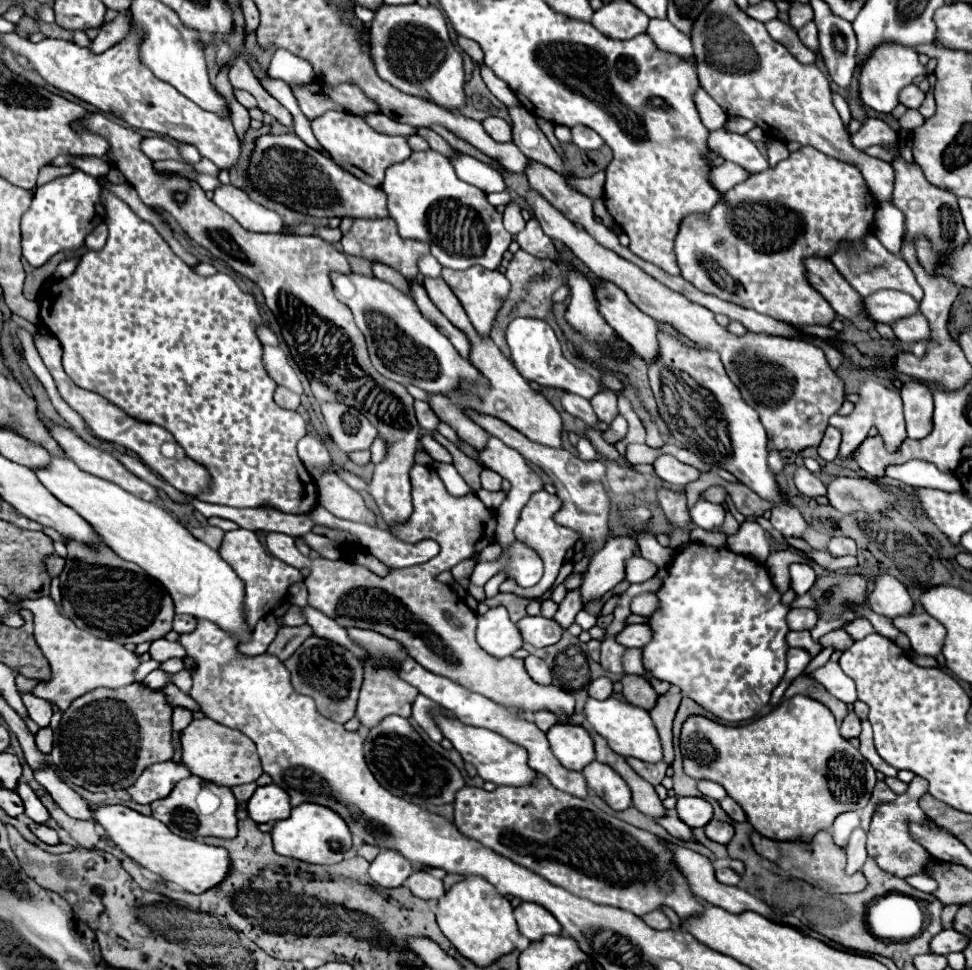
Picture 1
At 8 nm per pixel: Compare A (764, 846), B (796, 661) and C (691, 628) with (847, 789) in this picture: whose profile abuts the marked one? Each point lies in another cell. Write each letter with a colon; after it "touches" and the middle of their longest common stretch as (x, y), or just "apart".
A: touches (788, 841)
B: touches (776, 706)
C: touches (742, 722)

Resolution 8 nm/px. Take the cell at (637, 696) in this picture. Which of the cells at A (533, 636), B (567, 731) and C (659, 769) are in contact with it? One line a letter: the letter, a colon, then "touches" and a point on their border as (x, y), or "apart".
A: apart
B: apart
C: apart

